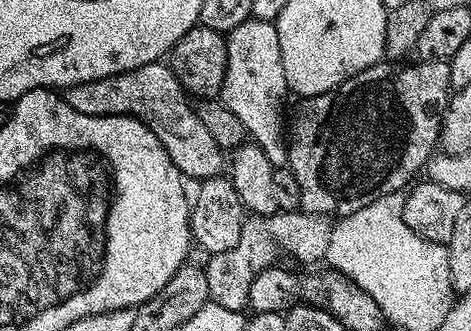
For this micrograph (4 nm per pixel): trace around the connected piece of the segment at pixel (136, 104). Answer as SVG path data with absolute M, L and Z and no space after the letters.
M164 62L148 63L134 71L124 71L118 75L103 77L99 81L80 83L68 88L63 97L71 109L84 115L134 115L136 119L146 123L159 137L171 161L175 161L186 180L215 179L226 170L227 159L226 156L225 159L221 156L224 155L222 147L215 141L215 137L211 137L203 121L197 119L190 96L181 86L172 66Z

